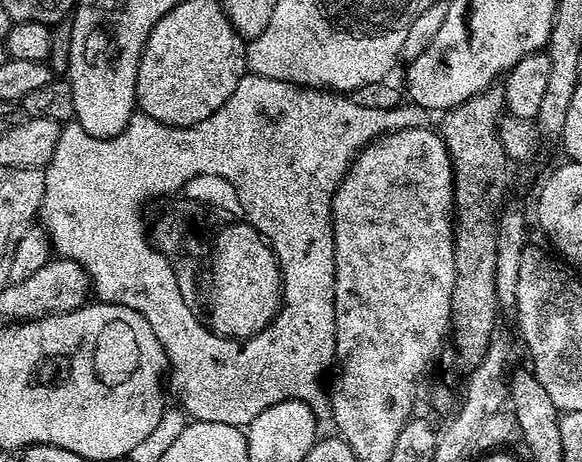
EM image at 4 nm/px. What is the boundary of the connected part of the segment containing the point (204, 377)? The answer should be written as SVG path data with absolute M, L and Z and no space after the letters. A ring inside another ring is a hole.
M248 73L234 87L234 95L202 123L190 127L178 127L158 123L158 119L135 112L130 123L117 137L95 137L80 125L68 123L58 135L58 147L44 171L44 203L42 206L43 228L51 248L59 256L78 262L88 272L90 289L101 302L130 307L150 323L158 343L162 343L168 357L166 370L170 389L176 392L179 408L194 421L206 423L230 423L246 427L254 415L262 415L266 407L273 407L282 400L301 400L315 411L317 418L324 419L330 413L330 393L325 377L336 356L336 324L334 323L334 235L332 234L332 196L347 173L352 158L369 141L393 133L398 129L426 129L433 124L433 114L420 105L401 103L394 107L358 107L350 95L326 89L310 89L307 85L295 85L289 81L266 79ZM246 207L254 207L252 215L246 215ZM166 215L178 215L184 219L184 239L180 247L168 255L162 253L154 237L156 223Z

